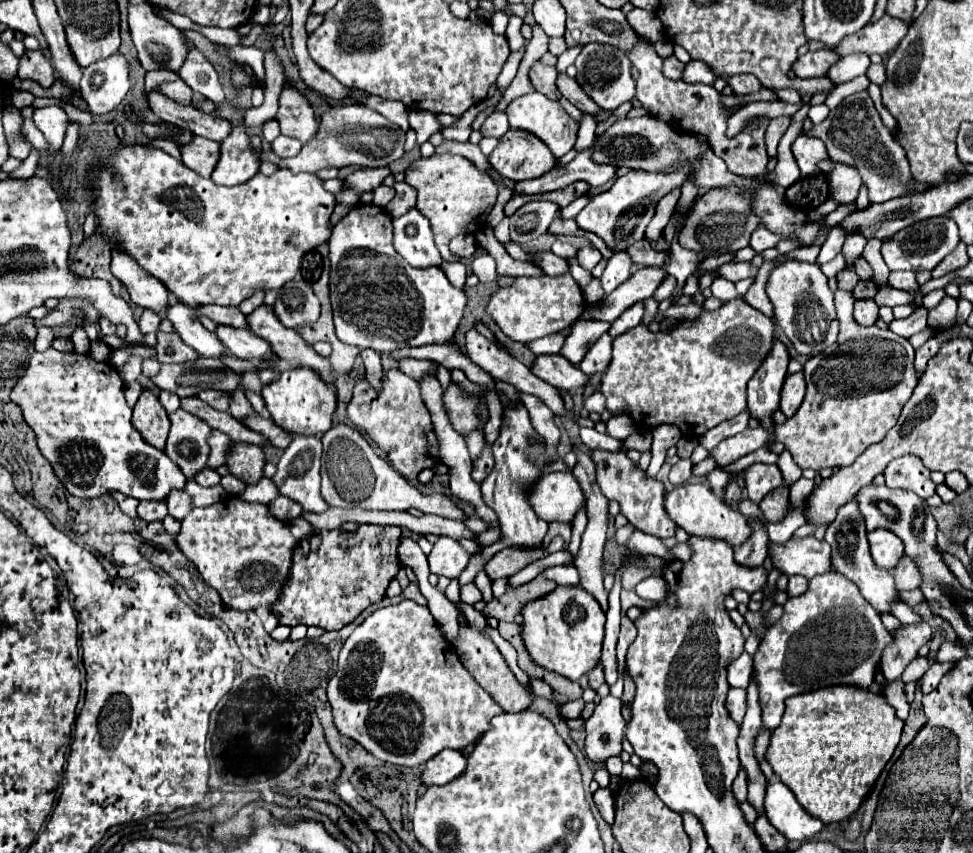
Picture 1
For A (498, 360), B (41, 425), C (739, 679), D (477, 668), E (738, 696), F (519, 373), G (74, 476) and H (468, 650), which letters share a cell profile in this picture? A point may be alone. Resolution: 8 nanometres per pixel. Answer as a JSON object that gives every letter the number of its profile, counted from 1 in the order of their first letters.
{"A":1,"B":2,"C":3,"D":4,"E":5,"F":1,"G":2,"H":4}

